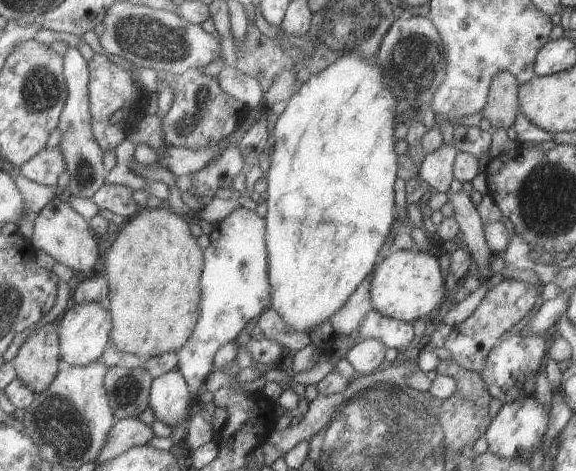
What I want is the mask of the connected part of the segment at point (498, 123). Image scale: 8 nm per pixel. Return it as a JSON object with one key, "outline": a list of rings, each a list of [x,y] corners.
{"outline":[[[497,71],[491,77],[486,95],[486,103],[480,111],[484,119],[491,124],[491,131],[507,130],[513,126],[515,115],[520,113],[517,101],[517,81],[507,71]]]}

